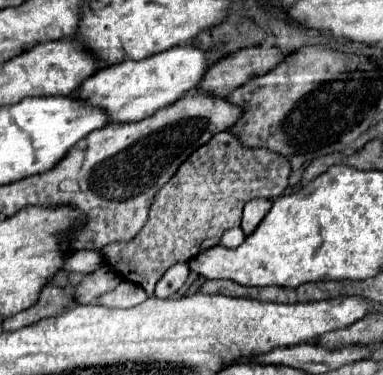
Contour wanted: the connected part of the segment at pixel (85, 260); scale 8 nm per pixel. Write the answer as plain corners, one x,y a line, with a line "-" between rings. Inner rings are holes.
77,250
71,252
71,256
65,262
65,270
67,272
83,272
89,274
95,268
101,268
105,264
103,256
95,250

